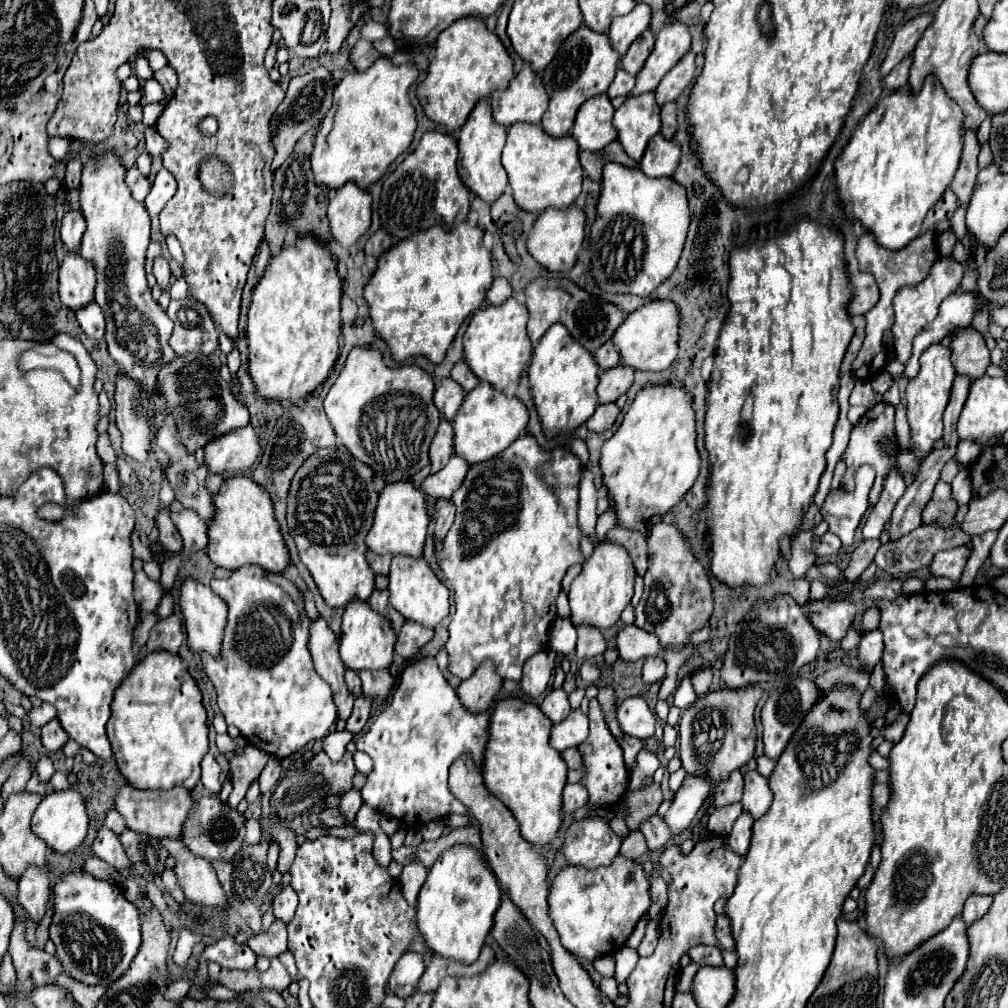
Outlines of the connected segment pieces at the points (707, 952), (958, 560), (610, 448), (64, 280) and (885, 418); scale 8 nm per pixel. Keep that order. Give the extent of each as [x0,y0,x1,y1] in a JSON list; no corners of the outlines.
[[688,946,722,966],[930,546,970,588],[600,382,702,534],[60,254,96,312],[842,402,896,504]]

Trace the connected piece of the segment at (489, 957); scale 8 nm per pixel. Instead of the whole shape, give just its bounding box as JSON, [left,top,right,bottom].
[418,946,494,992]

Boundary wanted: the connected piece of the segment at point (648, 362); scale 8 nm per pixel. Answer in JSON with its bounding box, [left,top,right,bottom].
[612,300,680,370]

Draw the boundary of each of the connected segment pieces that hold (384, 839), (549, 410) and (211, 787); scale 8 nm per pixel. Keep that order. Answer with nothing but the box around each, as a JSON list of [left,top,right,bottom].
[[374,832,392,866],[528,324,600,436],[200,754,222,794]]

